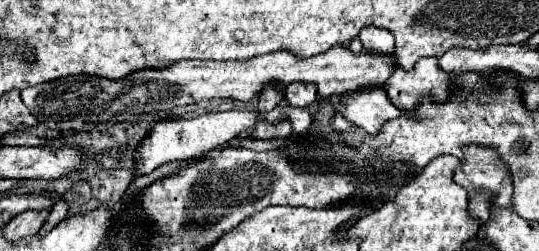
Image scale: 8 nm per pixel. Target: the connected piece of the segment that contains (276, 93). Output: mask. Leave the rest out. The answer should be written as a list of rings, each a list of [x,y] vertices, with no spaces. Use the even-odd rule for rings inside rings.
[[[265,87],[263,93],[259,93],[259,111],[261,113],[271,111],[281,99],[283,99],[283,89],[281,87]]]

